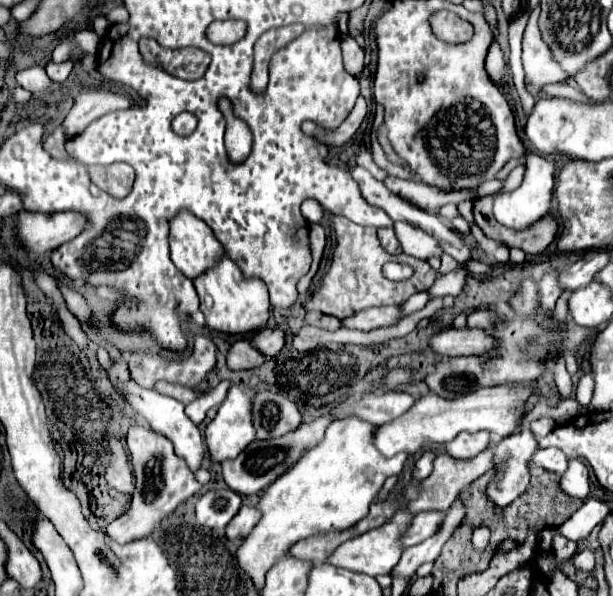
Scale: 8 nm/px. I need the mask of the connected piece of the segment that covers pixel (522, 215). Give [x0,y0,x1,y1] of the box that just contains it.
[493,154,557,230]

